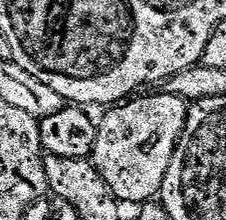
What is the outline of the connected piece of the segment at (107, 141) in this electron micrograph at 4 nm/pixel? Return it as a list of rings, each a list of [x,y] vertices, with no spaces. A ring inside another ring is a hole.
[[[155,91],[152,97],[139,95],[134,99],[128,99],[114,107],[108,108],[107,113],[98,122],[97,143],[93,154],[93,164],[96,171],[103,176],[105,183],[111,189],[111,193],[120,202],[135,201],[134,203],[146,203],[156,196],[163,188],[163,180],[169,171],[169,163],[173,159],[175,145],[187,122],[188,102],[183,101],[177,95],[169,95],[166,91]]]

